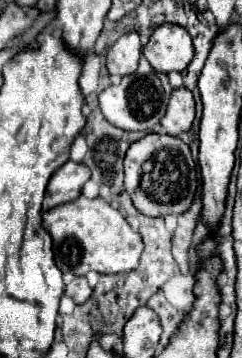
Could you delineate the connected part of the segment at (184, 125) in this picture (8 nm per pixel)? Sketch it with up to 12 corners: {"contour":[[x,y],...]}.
{"contour":[[174,90],[160,120],[170,136],[188,132],[194,122],[194,98]]}

